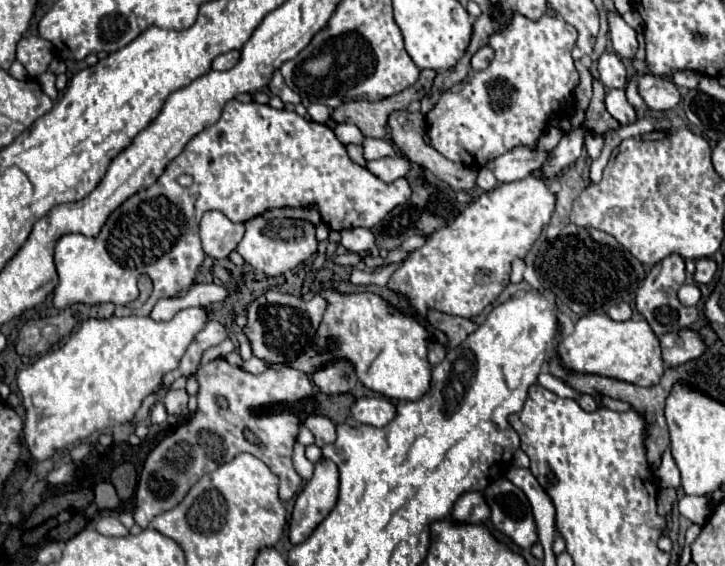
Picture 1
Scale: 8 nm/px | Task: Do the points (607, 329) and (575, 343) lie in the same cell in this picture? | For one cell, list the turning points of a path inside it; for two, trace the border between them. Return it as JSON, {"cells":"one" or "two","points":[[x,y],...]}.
{"cells":"one","points":[[586,324]]}

